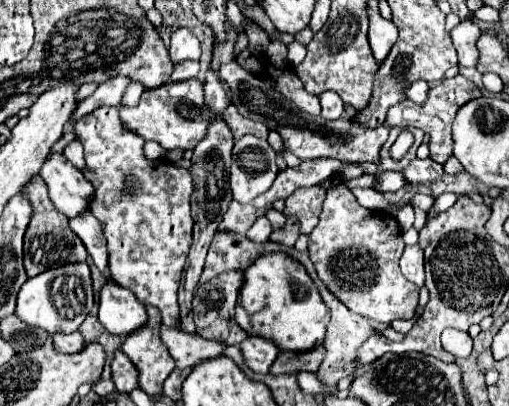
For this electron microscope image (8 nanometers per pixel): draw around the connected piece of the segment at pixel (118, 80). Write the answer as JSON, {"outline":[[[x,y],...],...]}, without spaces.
{"outline":[[[115,76],[115,78],[109,78],[107,82],[99,84],[91,96],[87,96],[83,102],[79,102],[79,106],[75,108],[75,114],[71,116],[71,124],[75,124],[79,118],[83,118],[85,114],[91,114],[93,110],[97,110],[101,106],[119,106],[121,96],[123,96],[125,88],[129,86],[129,82],[131,82],[129,78]]]}

